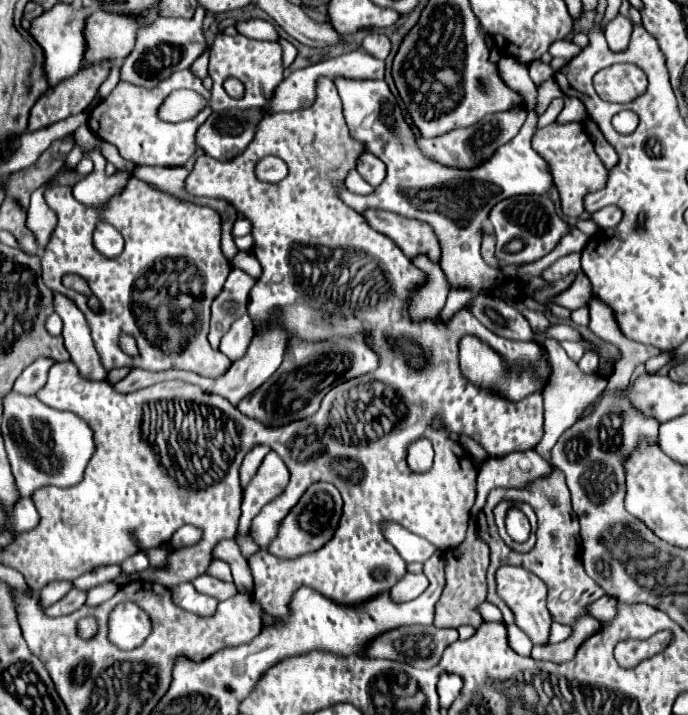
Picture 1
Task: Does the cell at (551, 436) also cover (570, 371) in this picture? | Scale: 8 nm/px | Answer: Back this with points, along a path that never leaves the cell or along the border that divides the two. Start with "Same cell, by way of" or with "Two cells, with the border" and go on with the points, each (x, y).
Same cell, by way of (569, 403)

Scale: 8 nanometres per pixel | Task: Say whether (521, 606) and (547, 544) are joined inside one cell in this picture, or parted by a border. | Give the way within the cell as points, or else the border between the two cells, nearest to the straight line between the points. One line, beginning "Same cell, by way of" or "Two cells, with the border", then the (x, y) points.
Two cells, with the border (514, 624), (512, 609), (499, 598), (496, 589), (495, 574), (501, 566), (518, 566), (527, 569), (546, 584), (547, 608), (551, 613), (553, 622)

